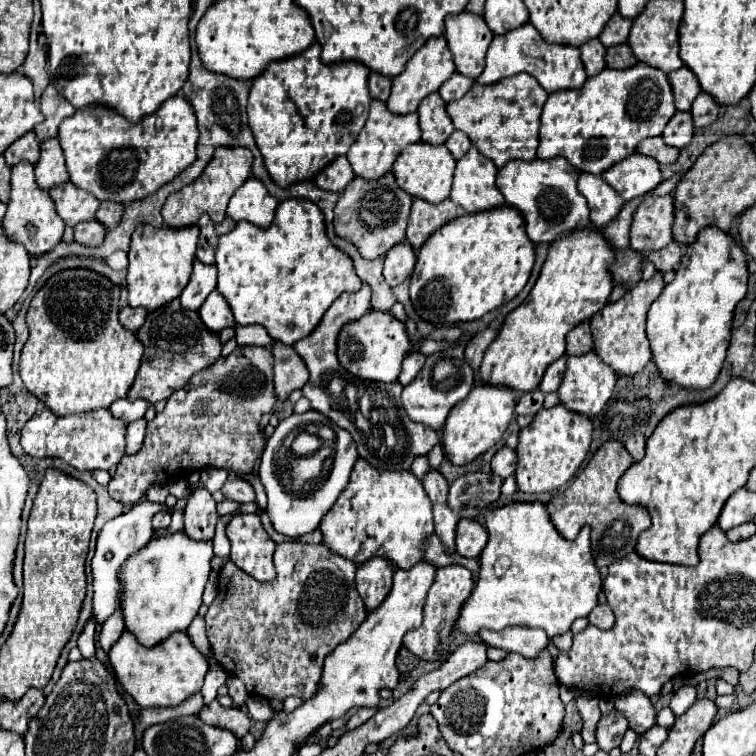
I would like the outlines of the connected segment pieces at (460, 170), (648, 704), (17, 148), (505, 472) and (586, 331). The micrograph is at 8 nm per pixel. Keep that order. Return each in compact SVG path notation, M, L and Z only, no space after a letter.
M472 146L456 164L450 200L460 204L464 212L490 210L504 204L504 196L496 186L498 168L482 152Z
M626 692L616 698L616 710L626 716L628 728L632 728L638 736L642 736L648 728L656 724L656 708L652 700L642 692Z
M34 132L24 134L20 140L12 142L4 152L4 158L6 158L8 166L14 166L22 160L26 160L30 164L36 164L38 156L40 156L40 140L36 138Z
M504 446L492 456L492 470L500 478L508 478L508 476L512 476L516 472L516 462L518 462L516 452L512 448Z
M582 322L582 324L574 326L566 334L566 352L568 354L586 354L590 350L594 350L594 340L592 340L592 332L590 332L590 324Z

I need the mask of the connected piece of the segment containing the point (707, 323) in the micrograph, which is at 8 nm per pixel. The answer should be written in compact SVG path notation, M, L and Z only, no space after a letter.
M718 226L702 228L696 240L684 246L680 268L676 270L674 280L664 286L662 294L652 302L648 310L646 334L652 346L656 366L666 382L674 382L684 388L708 388L716 380L726 358L734 308L746 294L746 282L748 268L744 250L728 232L722 232Z

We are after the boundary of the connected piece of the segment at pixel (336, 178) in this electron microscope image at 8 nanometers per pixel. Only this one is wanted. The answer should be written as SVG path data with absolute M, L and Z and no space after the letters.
M338 156L314 178L314 182L318 184L318 188L326 188L330 192L342 192L352 178L354 178L354 170L350 168L348 158Z

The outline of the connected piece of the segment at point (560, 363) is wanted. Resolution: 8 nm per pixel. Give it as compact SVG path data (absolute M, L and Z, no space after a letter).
M562 356L560 360L556 360L554 364L548 366L548 370L546 370L546 374L544 374L542 382L540 382L540 390L542 390L544 394L558 390L560 380L562 380L562 376L564 376L564 364L566 364L566 356Z

